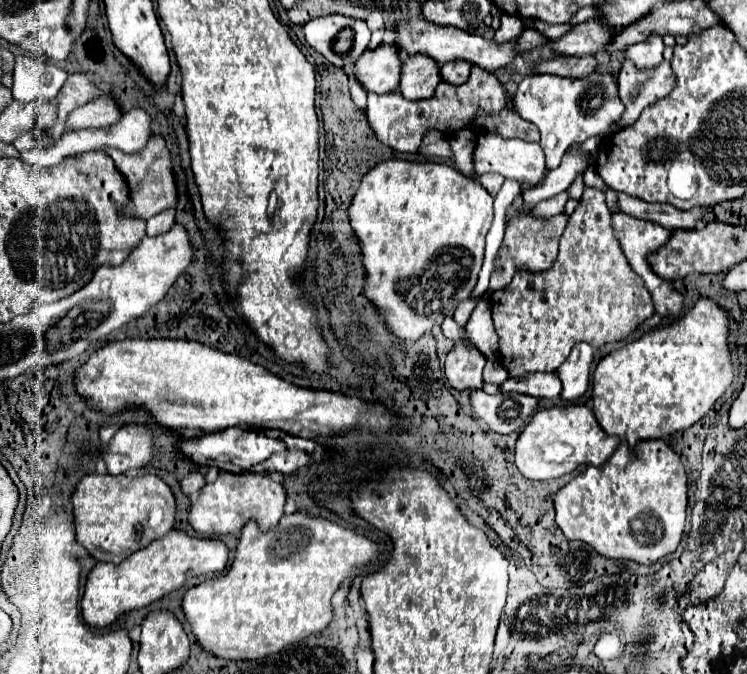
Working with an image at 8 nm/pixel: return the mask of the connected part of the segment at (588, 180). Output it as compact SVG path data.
M589 168L585 171L584 182L588 187L608 188L594 168Z

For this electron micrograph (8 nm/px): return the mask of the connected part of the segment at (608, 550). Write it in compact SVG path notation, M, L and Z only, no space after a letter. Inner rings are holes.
M621 440L619 448L603 466L587 466L585 472L575 476L555 494L555 510L557 524L569 540L581 540L607 558L651 564L667 554L673 554L683 538L687 518L687 474L681 458L663 440L639 440L633 450L625 440ZM633 520L645 526L639 526L639 536L643 540L637 538Z

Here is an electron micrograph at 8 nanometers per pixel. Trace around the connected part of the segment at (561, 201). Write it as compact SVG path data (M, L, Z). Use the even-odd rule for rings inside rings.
M561 192L561 194L557 194L557 196L553 196L553 198L549 198L549 200L543 200L543 202L539 202L533 210L531 210L531 216L555 216L555 214L561 214L563 212L563 206L565 206L565 202L567 202L567 192Z

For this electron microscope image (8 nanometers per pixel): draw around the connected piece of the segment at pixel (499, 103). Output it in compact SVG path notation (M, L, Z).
M473 66L467 84L453 86L453 84L441 82L437 92L425 100L407 100L405 96L401 96L401 92L387 92L387 94L369 92L367 120L383 144L387 144L399 152L417 152L425 130L437 128L449 136L459 128L473 130L471 120L473 120L479 106L485 112L497 112L507 102L509 102L507 88L497 80L497 76L479 68L479 66Z

